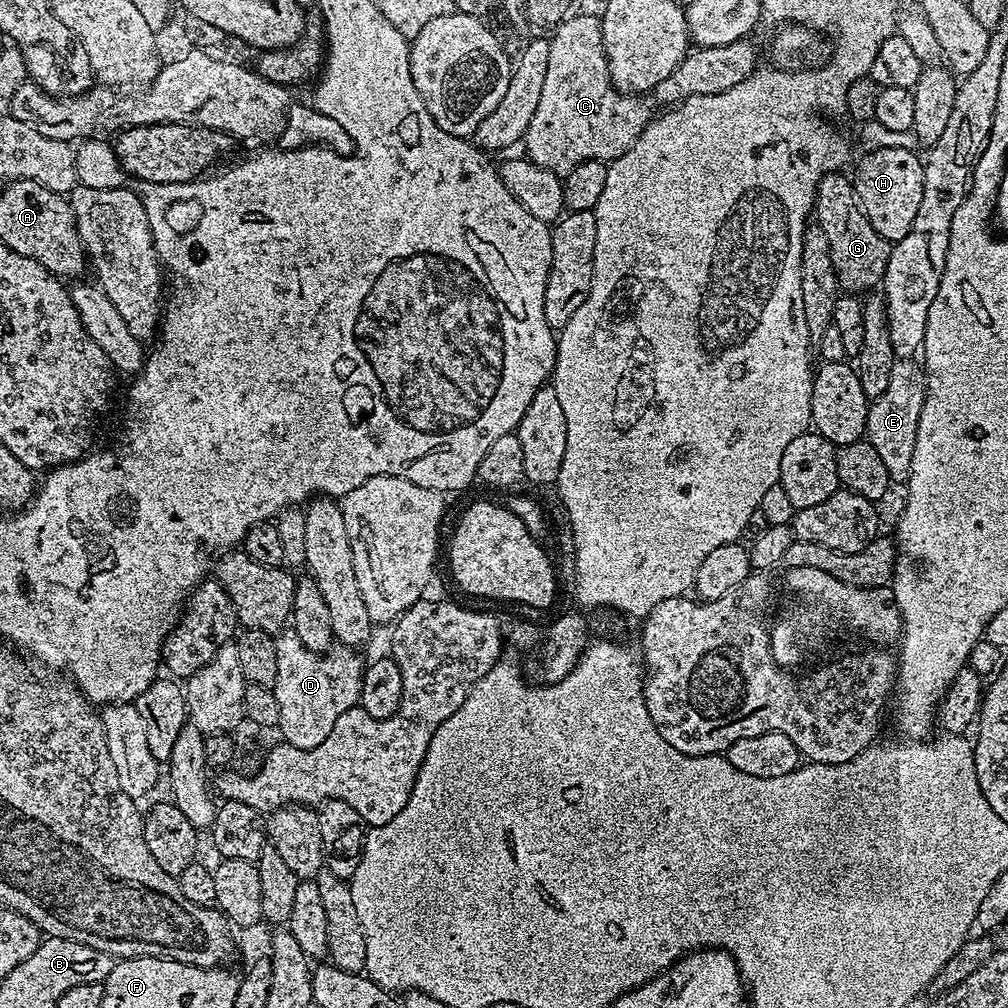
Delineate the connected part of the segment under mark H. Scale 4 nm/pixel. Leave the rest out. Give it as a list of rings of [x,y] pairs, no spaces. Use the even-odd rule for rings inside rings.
[[[887,148],[864,152],[856,164],[854,187],[860,200],[860,209],[866,214],[870,226],[890,242],[906,238],[922,203],[922,182],[924,165],[921,157],[913,150]]]

